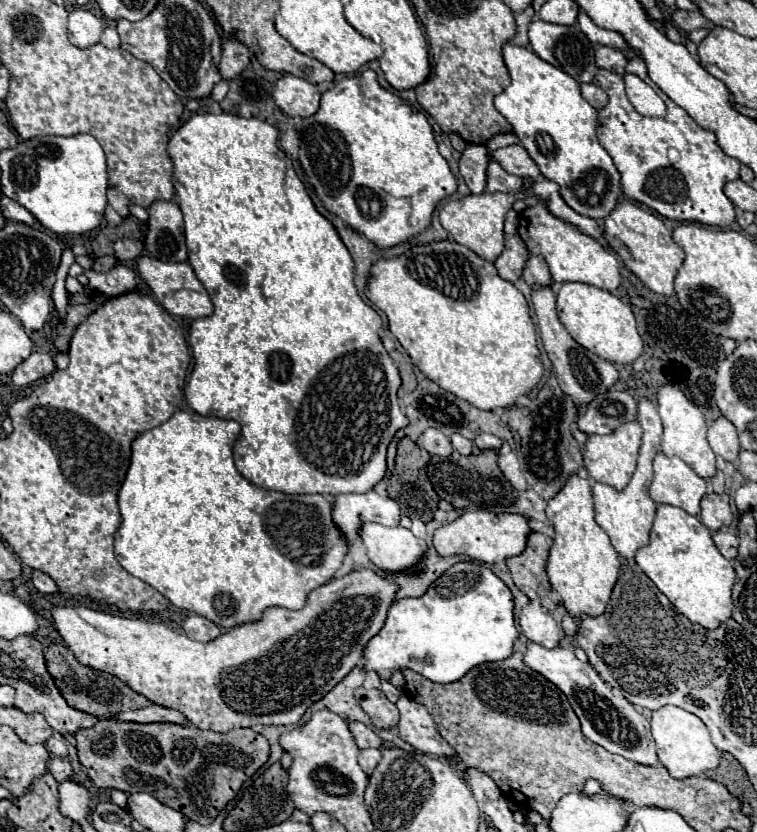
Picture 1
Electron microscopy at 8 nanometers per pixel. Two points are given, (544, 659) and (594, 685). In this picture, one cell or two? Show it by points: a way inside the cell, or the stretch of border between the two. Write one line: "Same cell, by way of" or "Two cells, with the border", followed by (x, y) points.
Same cell, by way of (591, 674)

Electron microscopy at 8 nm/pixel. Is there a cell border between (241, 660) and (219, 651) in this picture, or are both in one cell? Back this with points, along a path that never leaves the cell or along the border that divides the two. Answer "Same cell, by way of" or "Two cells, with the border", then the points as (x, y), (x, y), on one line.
Same cell, by way of (228, 662)

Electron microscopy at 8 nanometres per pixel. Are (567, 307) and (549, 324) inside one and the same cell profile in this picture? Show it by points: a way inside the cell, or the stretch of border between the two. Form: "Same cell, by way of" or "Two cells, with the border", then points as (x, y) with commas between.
Two cells, with the border (556, 288), (556, 308), (560, 322), (562, 322), (566, 330), (568, 330), (568, 334), (580, 346), (590, 350), (596, 356)

